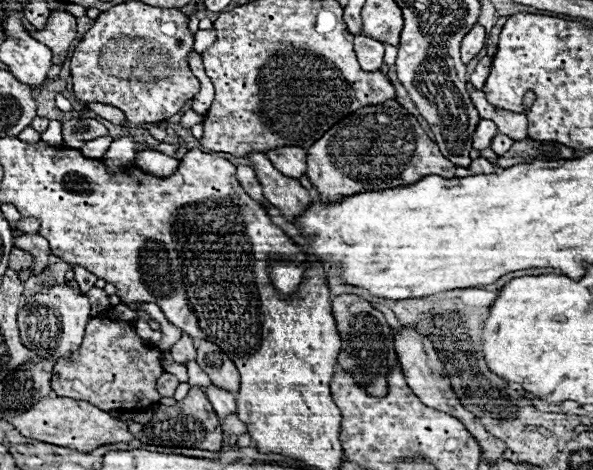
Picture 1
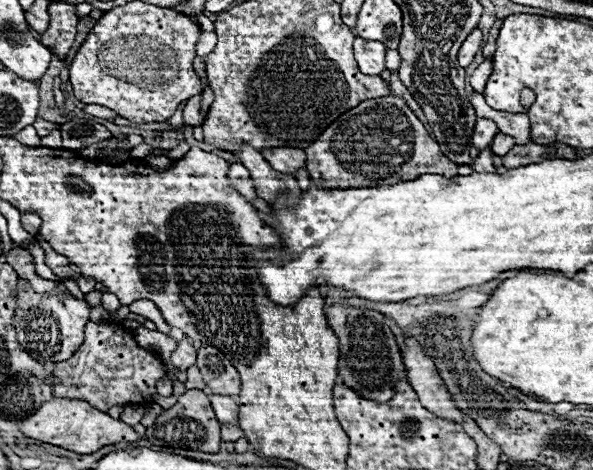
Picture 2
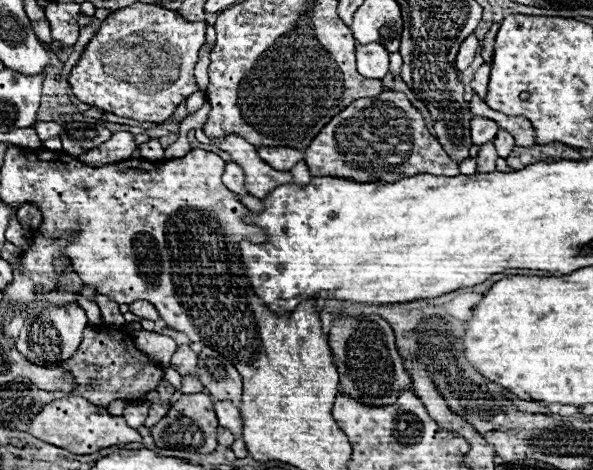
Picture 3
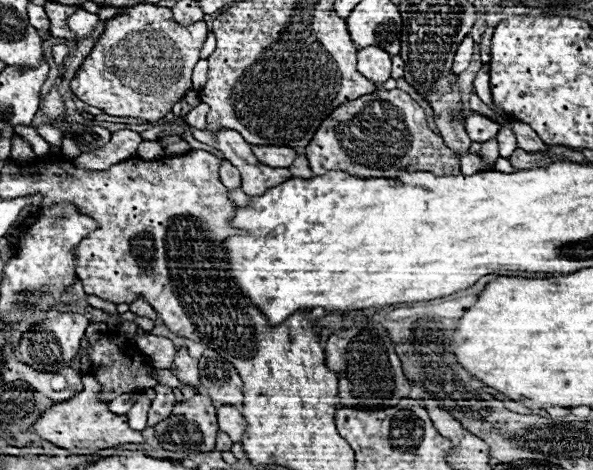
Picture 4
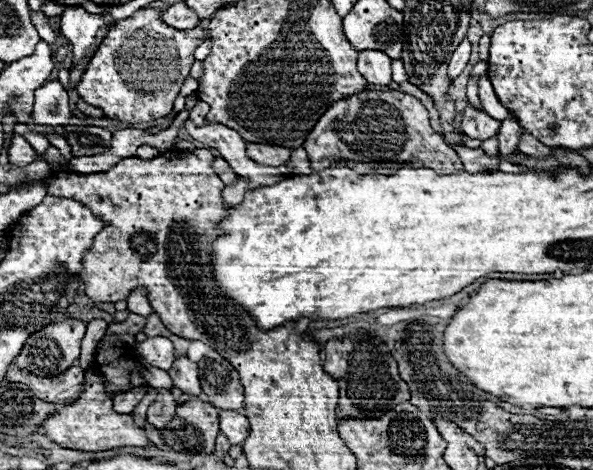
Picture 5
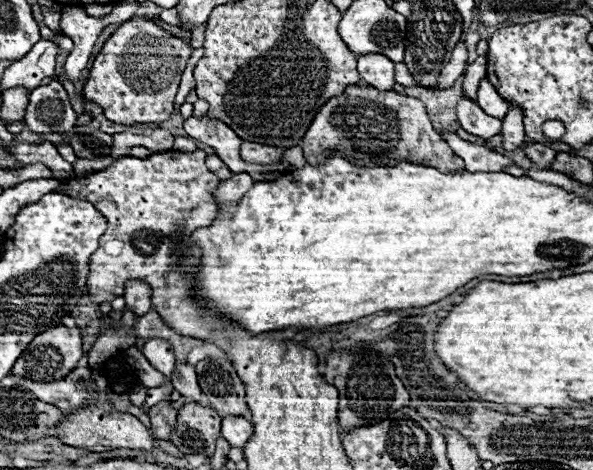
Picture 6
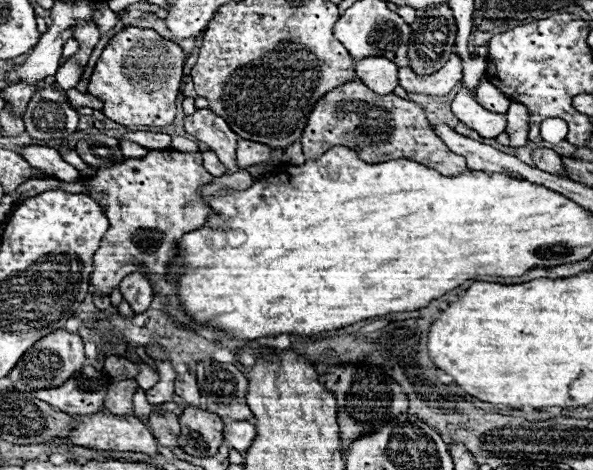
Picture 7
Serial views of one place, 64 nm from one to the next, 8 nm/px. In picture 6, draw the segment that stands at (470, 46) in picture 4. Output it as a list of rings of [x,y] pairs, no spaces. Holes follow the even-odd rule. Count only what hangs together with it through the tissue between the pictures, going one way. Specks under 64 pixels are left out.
[[[458,42],[454,52],[452,52],[452,58],[450,58],[450,64],[442,70],[440,78],[438,78],[438,84],[440,88],[450,88],[458,76],[464,74],[464,68],[466,68],[466,60],[468,60],[468,48],[464,42]]]

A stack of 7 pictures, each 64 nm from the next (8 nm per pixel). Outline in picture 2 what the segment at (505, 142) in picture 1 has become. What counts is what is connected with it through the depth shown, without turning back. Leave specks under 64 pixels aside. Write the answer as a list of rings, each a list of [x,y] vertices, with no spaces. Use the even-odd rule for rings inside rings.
[[[496,134],[494,140],[492,140],[492,152],[494,152],[496,156],[504,156],[514,144],[516,144],[514,138],[510,138],[510,136],[506,136],[506,134]]]

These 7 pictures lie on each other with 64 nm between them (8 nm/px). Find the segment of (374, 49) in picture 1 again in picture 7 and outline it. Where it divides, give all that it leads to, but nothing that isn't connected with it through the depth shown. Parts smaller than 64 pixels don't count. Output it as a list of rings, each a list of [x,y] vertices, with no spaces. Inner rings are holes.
[[[368,56],[358,60],[356,76],[378,94],[390,94],[398,86],[398,66],[384,56]]]

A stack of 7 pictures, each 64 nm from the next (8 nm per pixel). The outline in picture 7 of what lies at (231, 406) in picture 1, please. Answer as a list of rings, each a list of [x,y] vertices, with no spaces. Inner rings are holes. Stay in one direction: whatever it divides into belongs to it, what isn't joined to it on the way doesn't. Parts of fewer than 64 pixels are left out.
[[[230,420],[224,424],[224,438],[230,448],[246,452],[256,436],[256,428],[246,420]]]

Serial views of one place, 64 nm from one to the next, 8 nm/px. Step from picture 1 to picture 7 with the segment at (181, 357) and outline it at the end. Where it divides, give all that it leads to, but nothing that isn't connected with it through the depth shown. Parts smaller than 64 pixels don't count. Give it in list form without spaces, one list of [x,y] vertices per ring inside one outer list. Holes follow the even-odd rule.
[[[188,370],[184,374],[176,374],[174,384],[176,384],[176,394],[182,396],[186,404],[200,406],[200,390],[196,384],[196,374],[192,370]]]

